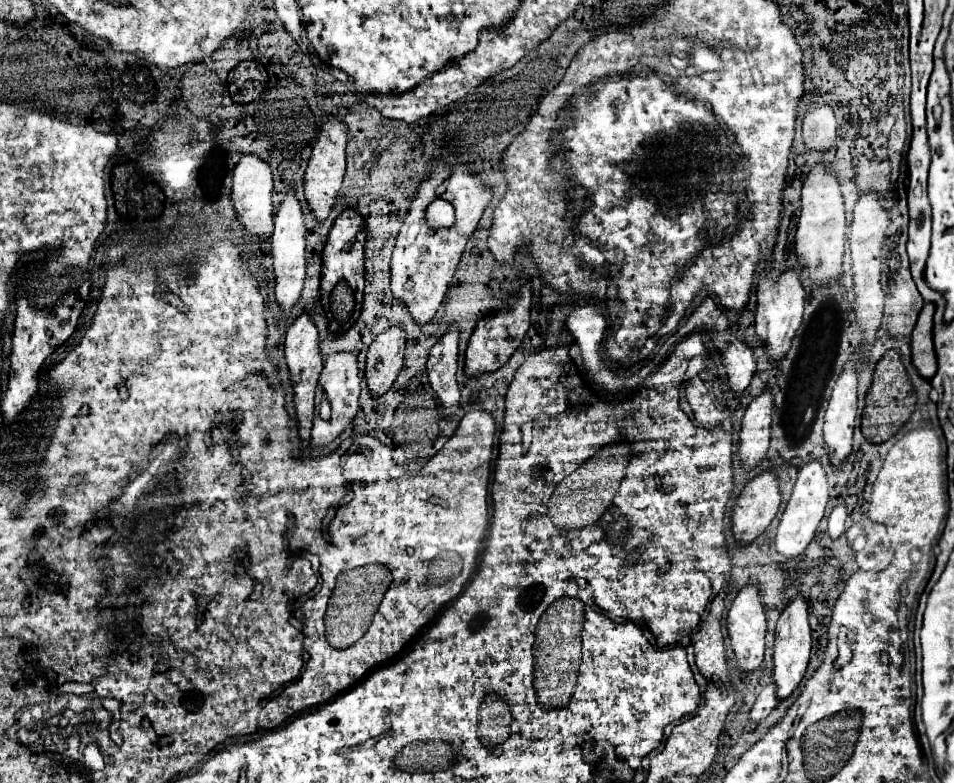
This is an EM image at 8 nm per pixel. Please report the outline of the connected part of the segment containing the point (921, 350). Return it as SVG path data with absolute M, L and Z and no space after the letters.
M924 304L918 322L912 330L912 342L910 342L912 364L916 366L922 378L932 378L938 368L932 344L932 316L934 316L934 304Z

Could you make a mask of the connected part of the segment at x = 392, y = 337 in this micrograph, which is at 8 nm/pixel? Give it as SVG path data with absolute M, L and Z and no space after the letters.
M394 326L382 332L368 348L364 376L366 376L366 384L372 398L378 398L392 388L402 368L404 346L406 346L404 332Z

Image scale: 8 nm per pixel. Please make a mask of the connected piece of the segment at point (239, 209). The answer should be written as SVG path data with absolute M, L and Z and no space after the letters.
M248 154L236 164L234 176L232 176L232 206L236 210L238 222L244 226L248 234L252 234L260 242L266 242L272 236L272 226L274 226L272 172L264 160Z

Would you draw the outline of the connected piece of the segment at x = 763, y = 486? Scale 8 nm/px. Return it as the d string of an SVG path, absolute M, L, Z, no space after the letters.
M774 472L752 478L732 506L732 534L740 546L756 540L772 522L780 506L780 490Z

